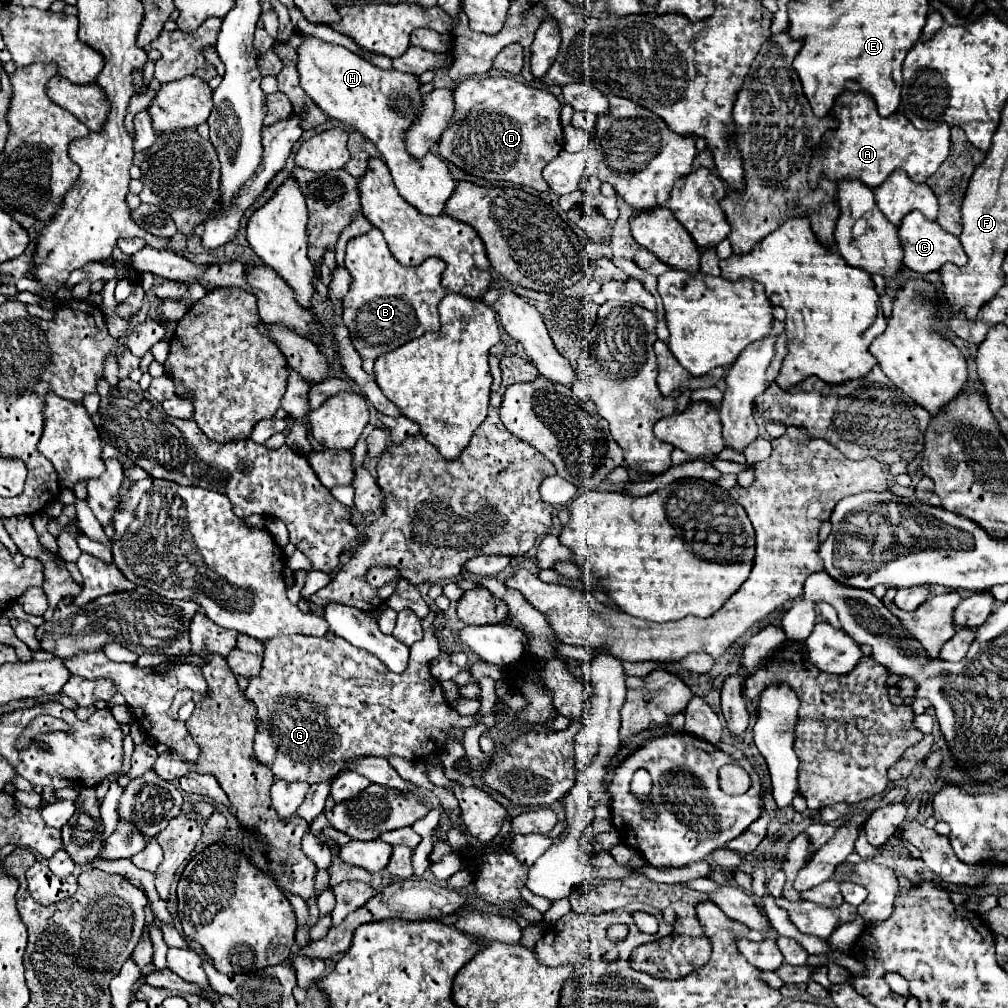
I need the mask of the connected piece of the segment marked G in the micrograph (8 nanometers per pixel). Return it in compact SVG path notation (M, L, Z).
M430 609L428 616L421 620L421 624L424 631L424 637L422 641L416 642L410 647L410 660L408 668L402 672L402 674L394 674L390 670L386 670L386 666L370 652L362 650L362 648L356 648L352 646L350 642L346 642L344 638L336 636L334 632L328 632L326 636L320 636L320 638L314 638L314 636L278 636L278 638L272 638L272 640L266 640L264 642L264 662L262 662L262 672L250 680L244 696L248 696L248 700L256 706L256 720L260 720L260 732L254 740L254 756L256 760L260 760L262 764L266 764L276 778L282 778L282 780L288 780L288 782L308 782L308 784L316 784L316 782L324 782L324 780L330 780L334 778L336 774L344 772L344 764L348 764L350 760L354 758L360 758L360 756L402 756L406 760L412 760L412 754L416 758L424 758L432 752L440 754L444 752L446 744L450 740L460 740L462 742L462 736L466 732L466 728L470 726L476 726L480 722L480 714L474 714L474 716L460 716L448 702L446 698L442 696L442 690L440 690L440 682L430 674L428 670L427 662L430 659L434 659L439 654L438 639L434 630L432 630L432 620L436 614Z

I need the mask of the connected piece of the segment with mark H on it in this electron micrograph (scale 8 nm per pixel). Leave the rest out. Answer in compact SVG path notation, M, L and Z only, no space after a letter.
M300 34L302 44L298 48L298 74L304 92L316 102L328 116L352 124L382 152L394 184L400 196L412 204L418 212L428 216L440 216L446 200L452 196L456 182L448 172L442 158L426 154L424 158L412 158L404 148L404 130L418 118L422 108L420 82L414 74L400 70L380 70L368 60L352 54L342 46L322 42L310 34Z

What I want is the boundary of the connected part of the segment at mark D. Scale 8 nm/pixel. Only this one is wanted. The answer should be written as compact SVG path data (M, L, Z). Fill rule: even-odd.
M476 76L454 88L454 120L438 140L438 154L466 174L512 182L546 192L542 168L558 156L564 146L560 126L560 102L546 90L526 86L510 78Z

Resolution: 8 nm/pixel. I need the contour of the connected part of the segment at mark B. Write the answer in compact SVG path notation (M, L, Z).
M372 228L348 242L344 264L354 278L354 284L344 296L344 322L350 330L352 346L362 356L368 374L372 374L372 366L380 354L416 340L426 332L440 330L438 302L446 296L446 290L440 284L446 268L442 260L428 258L414 268L400 266L392 258L382 232Z

